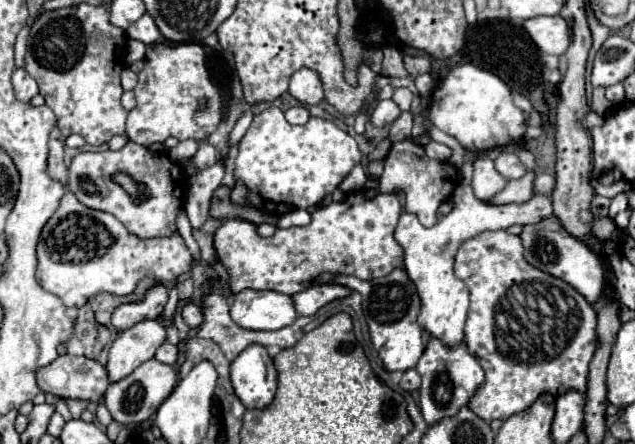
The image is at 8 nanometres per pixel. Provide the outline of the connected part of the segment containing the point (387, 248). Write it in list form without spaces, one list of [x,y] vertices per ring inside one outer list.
[[[349,192],[343,202],[331,202],[329,206],[319,206],[313,212],[313,220],[309,226],[297,226],[297,228],[287,228],[287,230],[275,230],[271,238],[261,238],[257,234],[257,226],[245,220],[225,220],[221,228],[215,234],[215,250],[219,254],[219,260],[227,266],[229,276],[231,276],[231,290],[237,294],[245,288],[253,290],[275,290],[281,294],[295,294],[303,288],[309,286],[309,280],[323,274],[349,274],[357,276],[361,280],[373,280],[387,276],[391,270],[401,266],[403,260],[403,250],[393,238],[393,230],[397,226],[401,214],[401,204],[399,204],[399,194],[377,194],[375,198],[365,198],[365,194],[359,192]]]

